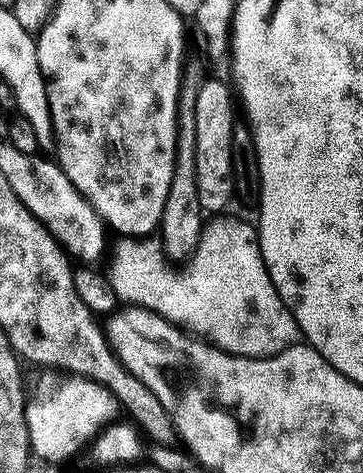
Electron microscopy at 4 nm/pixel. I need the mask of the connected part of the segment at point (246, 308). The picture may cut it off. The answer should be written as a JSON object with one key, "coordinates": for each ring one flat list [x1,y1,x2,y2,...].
{"coordinates":[[236,223,223,231,203,234,198,248,185,264,186,269,176,279,166,273,168,265,157,242,135,241,130,237,123,238,121,242,114,255,114,268,108,271,110,284,119,300,144,307,229,355,243,355,246,359,266,359,299,342,296,321,280,293,276,293,276,285,272,285,272,277,260,253,258,232,251,224,249,227,246,223]]}

